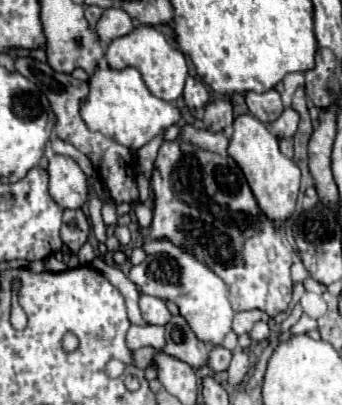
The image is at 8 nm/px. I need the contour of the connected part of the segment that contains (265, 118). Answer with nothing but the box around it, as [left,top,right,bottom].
[246,90,284,124]

